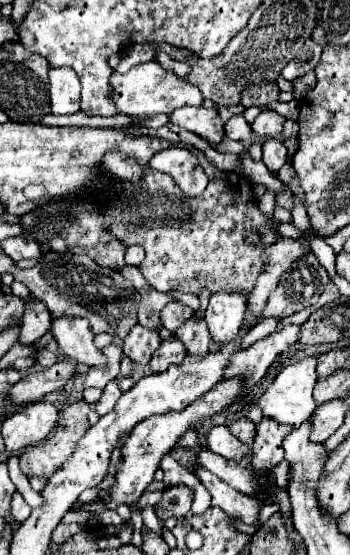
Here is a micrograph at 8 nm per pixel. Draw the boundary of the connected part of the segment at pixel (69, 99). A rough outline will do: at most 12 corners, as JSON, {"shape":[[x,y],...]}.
{"shape":[[50,70],[50,112],[80,110],[74,70]]}

